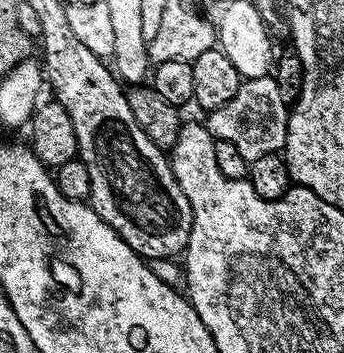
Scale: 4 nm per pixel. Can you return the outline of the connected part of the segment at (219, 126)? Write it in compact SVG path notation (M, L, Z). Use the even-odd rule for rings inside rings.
M270 74L262 75L250 81L240 82L238 101L221 105L221 109L206 112L205 126L211 138L216 141L229 141L247 159L248 164L257 161L257 157L282 152L287 145L287 116L281 103L281 92L277 90L277 81ZM259 95L263 103L251 103ZM259 114L259 123L263 127L251 127L255 123L254 115Z

